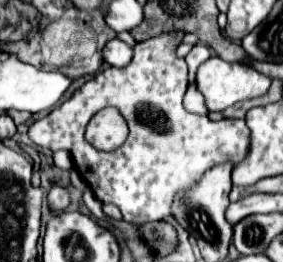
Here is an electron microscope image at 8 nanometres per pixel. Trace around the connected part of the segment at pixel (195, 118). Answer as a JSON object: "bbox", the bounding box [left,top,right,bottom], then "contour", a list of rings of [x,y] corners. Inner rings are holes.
{"bbox":[28,31,250,225],"contour":[[[168,31],[136,43],[130,65],[126,65],[124,69],[108,67],[100,71],[94,79],[84,83],[68,101],[64,101],[58,109],[52,109],[44,119],[36,121],[28,129],[28,137],[36,145],[48,149],[68,149],[72,153],[76,171],[90,185],[96,199],[100,199],[100,203],[104,205],[116,205],[122,211],[124,221],[128,223],[138,225],[170,217],[172,203],[178,193],[184,193],[190,187],[198,185],[200,177],[220,163],[230,161],[232,165],[238,165],[242,159],[246,159],[250,151],[250,131],[242,119],[234,119],[234,123],[214,123],[206,115],[194,115],[184,109],[182,99],[188,89],[188,67],[186,61],[176,55],[182,39],[184,31]],[[104,107],[116,107],[130,129],[128,139],[114,151],[98,151],[84,137],[90,117]]]}

